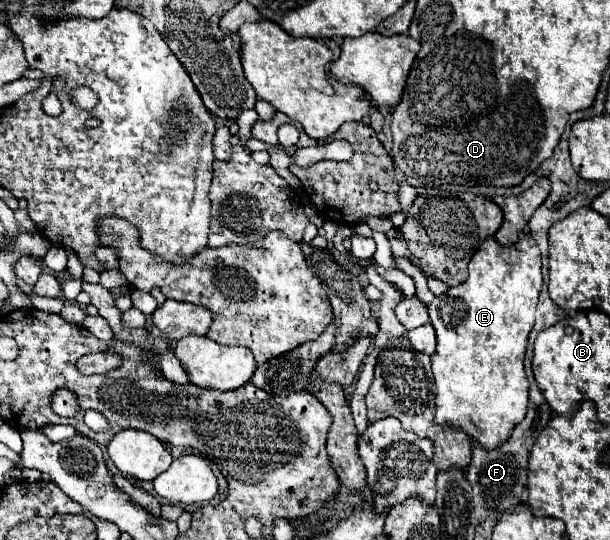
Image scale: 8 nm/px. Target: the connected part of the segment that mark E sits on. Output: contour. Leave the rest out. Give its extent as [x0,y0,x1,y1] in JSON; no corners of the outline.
[427,231,539,449]

